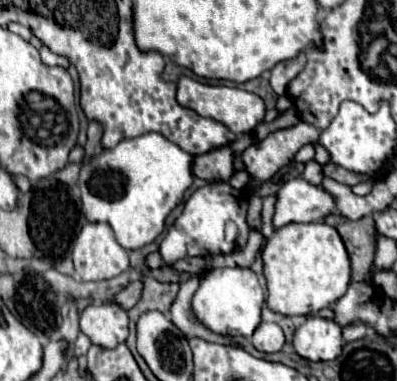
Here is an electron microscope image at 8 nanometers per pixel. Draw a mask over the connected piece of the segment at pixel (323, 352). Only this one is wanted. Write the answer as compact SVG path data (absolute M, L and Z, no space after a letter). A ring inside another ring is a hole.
M308 317L298 325L292 341L296 353L310 361L332 361L344 345L342 327L334 319Z

